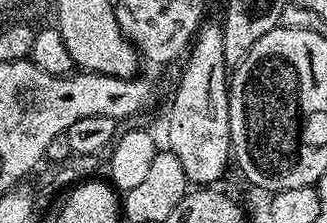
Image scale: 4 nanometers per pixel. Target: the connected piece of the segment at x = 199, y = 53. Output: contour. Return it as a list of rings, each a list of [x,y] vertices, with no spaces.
[[[205,21],[183,59],[184,71],[180,83],[172,94],[172,107],[168,110],[167,149],[178,156],[189,183],[216,184],[232,158],[230,140],[230,100],[228,84],[230,68],[222,56],[223,25],[219,21]]]

